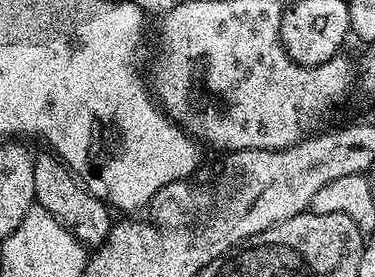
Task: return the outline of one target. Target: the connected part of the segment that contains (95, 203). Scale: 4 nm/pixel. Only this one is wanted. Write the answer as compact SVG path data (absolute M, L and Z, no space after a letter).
M42 152L34 160L35 203L41 209L47 210L58 222L67 226L79 242L87 248L97 248L108 236L112 225L111 211L102 199L97 198L86 187L78 175L71 172L52 152Z

